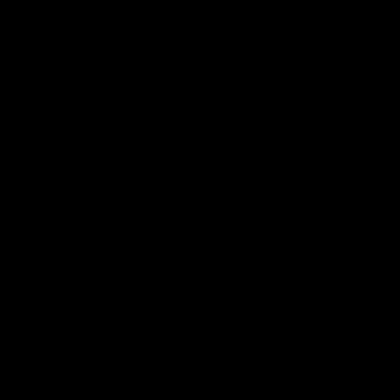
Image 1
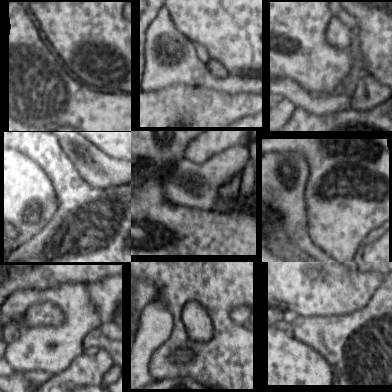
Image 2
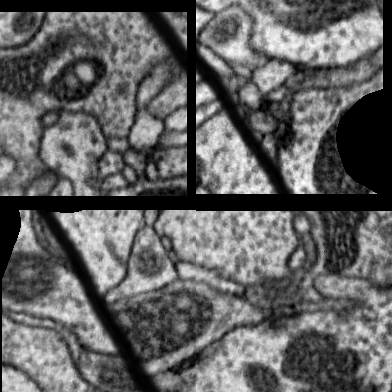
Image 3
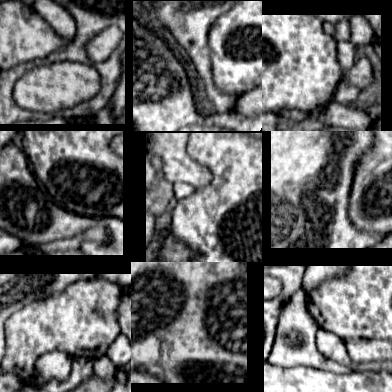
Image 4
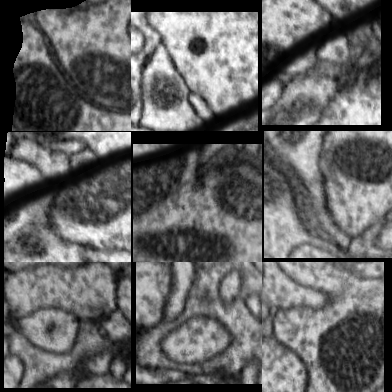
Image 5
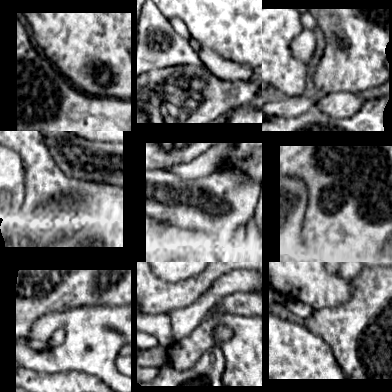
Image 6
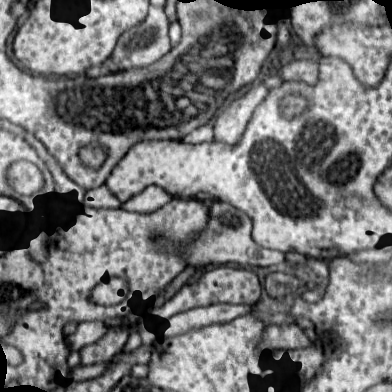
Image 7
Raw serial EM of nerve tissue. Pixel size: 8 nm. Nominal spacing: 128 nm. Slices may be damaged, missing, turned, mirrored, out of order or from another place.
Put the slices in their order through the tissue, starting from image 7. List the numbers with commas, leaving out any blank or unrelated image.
7, 3, 6, 2, 5, 4

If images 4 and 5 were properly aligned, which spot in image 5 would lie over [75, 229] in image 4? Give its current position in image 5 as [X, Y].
[100, 123]

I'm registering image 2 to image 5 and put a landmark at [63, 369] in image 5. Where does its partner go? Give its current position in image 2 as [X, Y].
[57, 391]

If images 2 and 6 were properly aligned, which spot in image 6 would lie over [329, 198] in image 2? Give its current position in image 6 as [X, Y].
[342, 204]

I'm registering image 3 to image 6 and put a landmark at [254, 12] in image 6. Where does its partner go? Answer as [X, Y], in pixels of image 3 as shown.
[249, 239]

